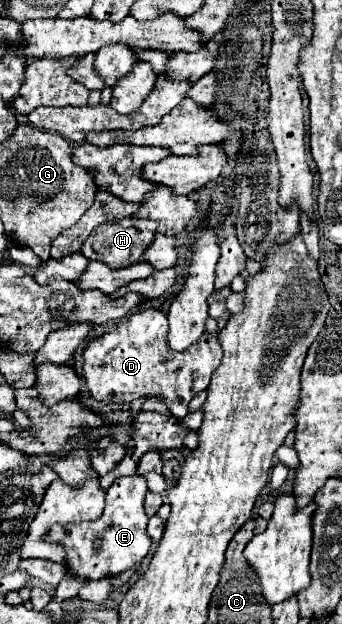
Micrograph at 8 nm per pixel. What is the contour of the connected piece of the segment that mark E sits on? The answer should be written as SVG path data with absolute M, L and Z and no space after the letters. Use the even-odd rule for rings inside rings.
M139 474L133 476L121 476L117 478L111 488L107 490L105 498L105 510L103 516L95 522L85 524L67 524L67 526L53 526L47 534L47 540L61 542L67 550L67 570L73 574L79 574L87 580L97 580L103 576L117 576L123 574L147 556L151 548L151 538L147 536L147 514L143 510L143 502L147 496L147 480ZM95 538L101 538L101 550L95 554L91 542Z

